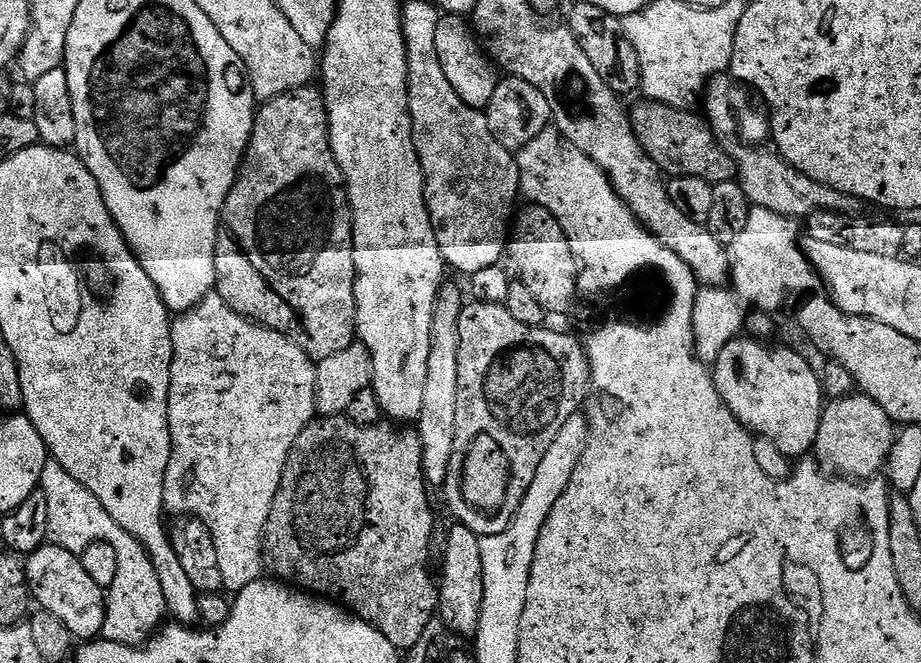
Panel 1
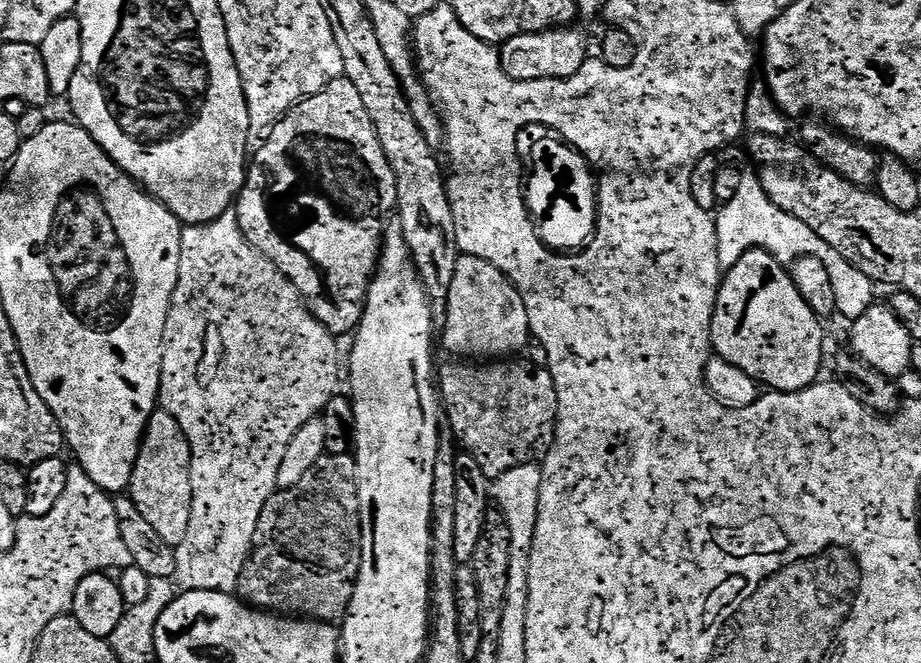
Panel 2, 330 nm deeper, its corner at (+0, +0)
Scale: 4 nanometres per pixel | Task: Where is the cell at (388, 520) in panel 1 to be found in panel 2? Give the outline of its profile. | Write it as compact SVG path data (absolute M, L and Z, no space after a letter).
M326 454L310 466L310 471L302 477L298 486L275 492L258 518L252 550L240 575L239 599L273 614L291 614L296 618L325 622L343 621L348 615L362 566L364 532L360 529L360 486L355 475L355 455Z

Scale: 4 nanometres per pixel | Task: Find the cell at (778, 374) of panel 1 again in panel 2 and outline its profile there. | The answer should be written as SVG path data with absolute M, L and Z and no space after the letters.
M761 248L742 254L742 258L738 258L738 262L723 273L716 309L710 314L710 335L715 355L730 362L730 366L738 366L738 370L746 370L757 385L773 392L797 392L821 379L820 367L824 364L823 326L820 317L803 301L795 288L791 271Z

